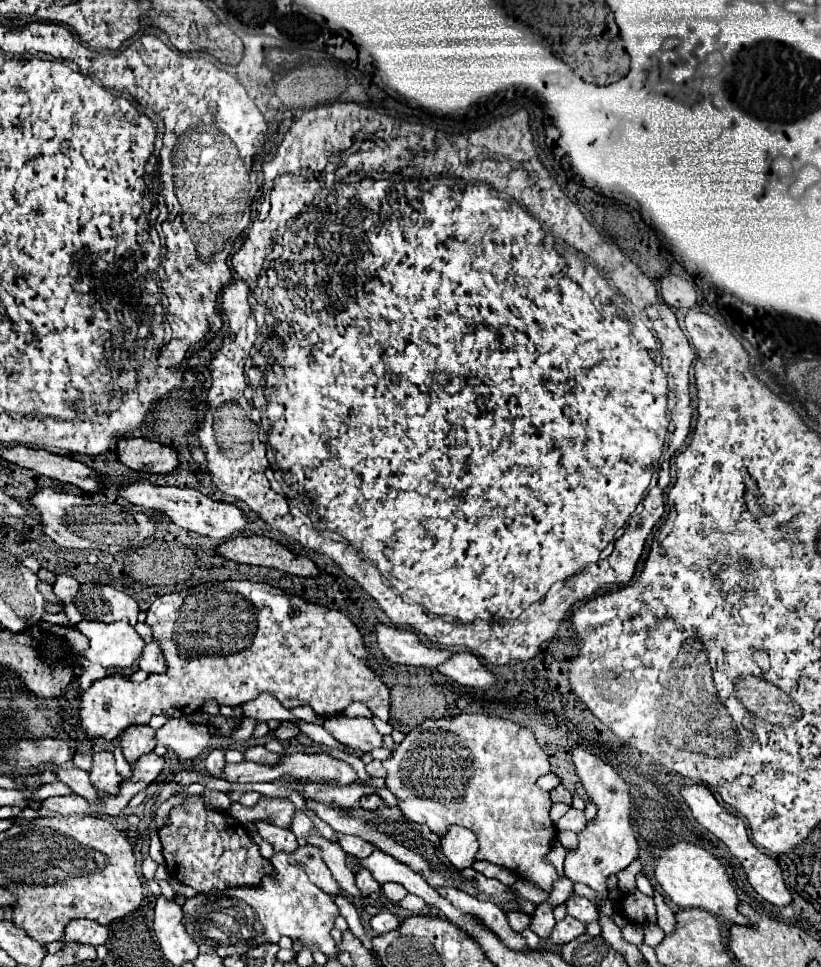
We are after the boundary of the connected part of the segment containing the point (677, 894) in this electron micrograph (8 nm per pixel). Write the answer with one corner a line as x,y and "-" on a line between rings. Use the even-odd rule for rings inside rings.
677,843
665,849
655,867
655,879
659,881
661,889
671,897
671,901
683,909
699,907
717,917
727,919
735,925
747,925
747,919
737,911
739,897
725,873
725,867
717,857
693,843

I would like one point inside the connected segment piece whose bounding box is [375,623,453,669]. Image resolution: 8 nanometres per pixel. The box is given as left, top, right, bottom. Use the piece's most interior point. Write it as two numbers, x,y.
401,646

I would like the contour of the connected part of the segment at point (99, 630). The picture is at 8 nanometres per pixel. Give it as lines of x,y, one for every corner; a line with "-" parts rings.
83,619
75,627
89,637
89,649
83,653
85,659
97,661
107,669
127,669
143,653
145,641
127,619
115,623

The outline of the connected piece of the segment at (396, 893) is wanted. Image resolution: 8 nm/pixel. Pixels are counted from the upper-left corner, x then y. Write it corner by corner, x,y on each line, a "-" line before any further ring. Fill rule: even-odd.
385,883
385,885
381,885
381,889
387,895
387,899
391,899
393,903
401,901
407,895
407,891
405,891
405,887
401,883

